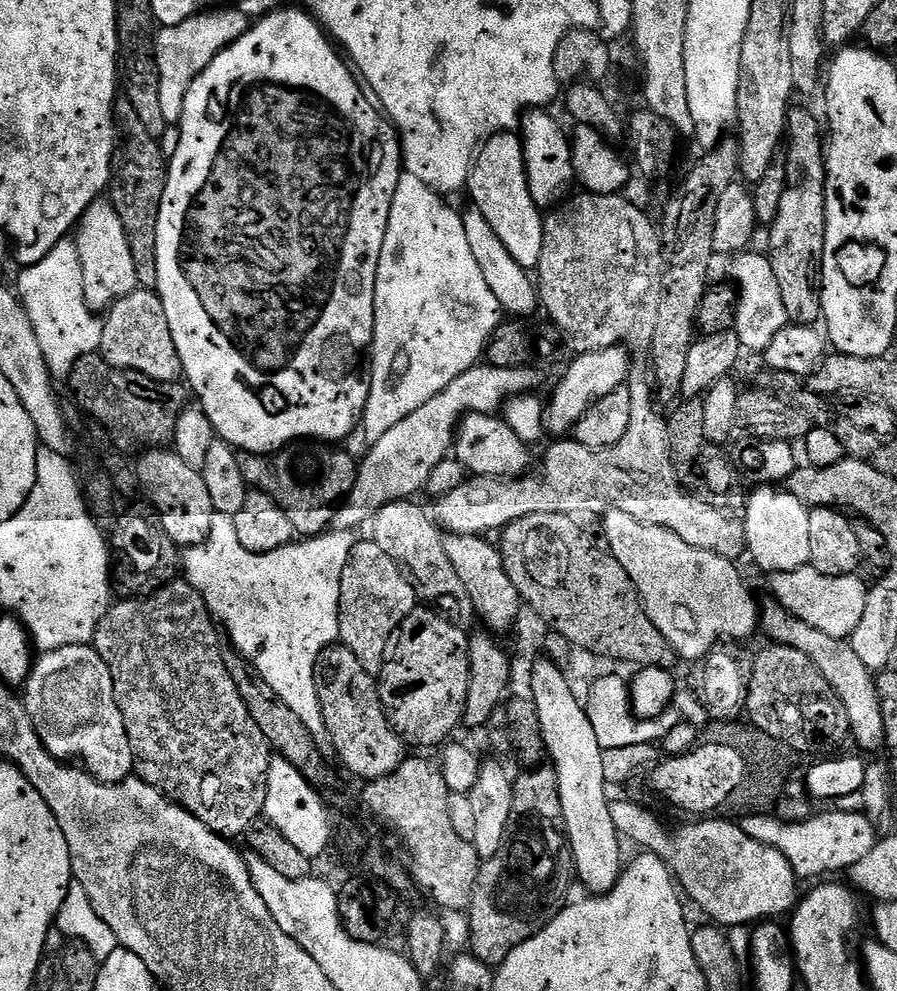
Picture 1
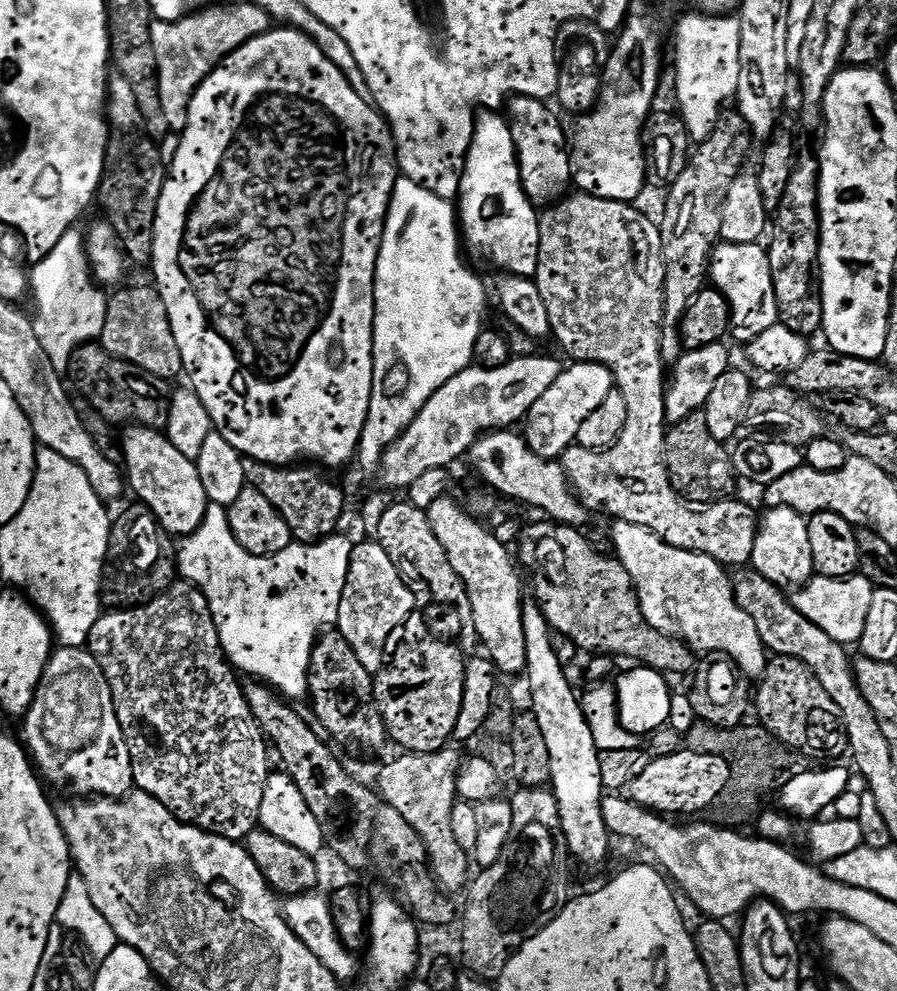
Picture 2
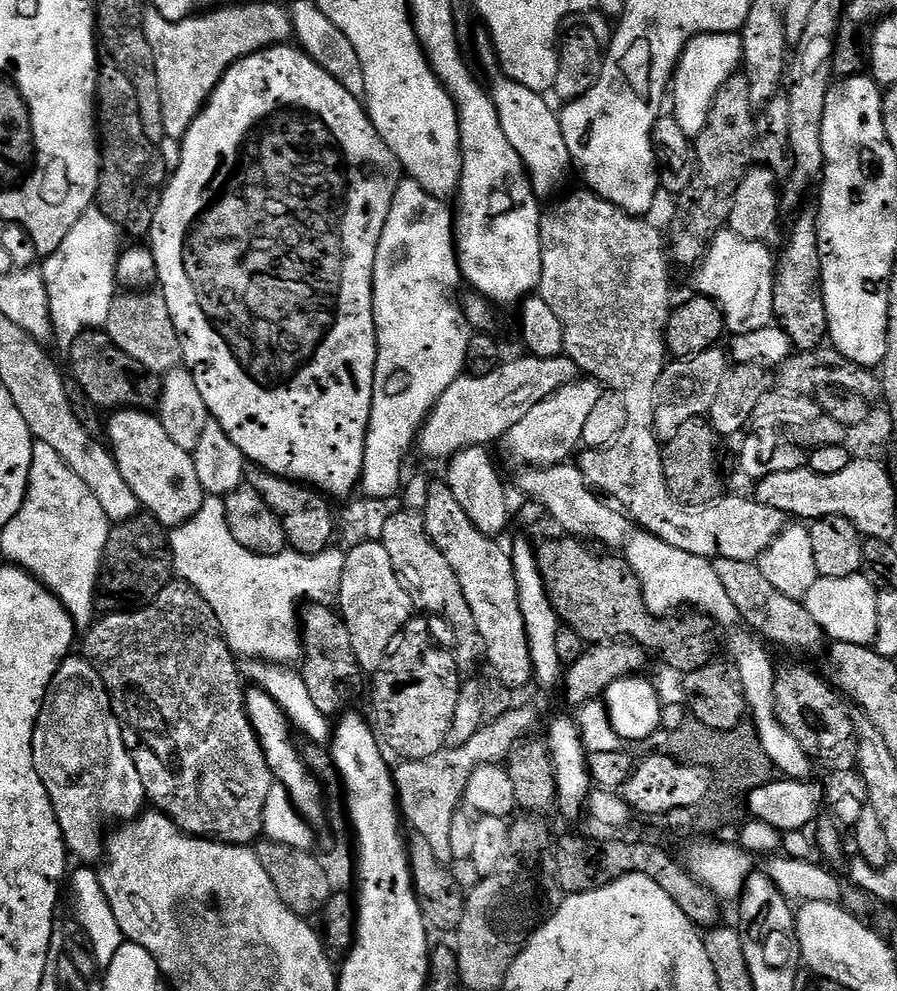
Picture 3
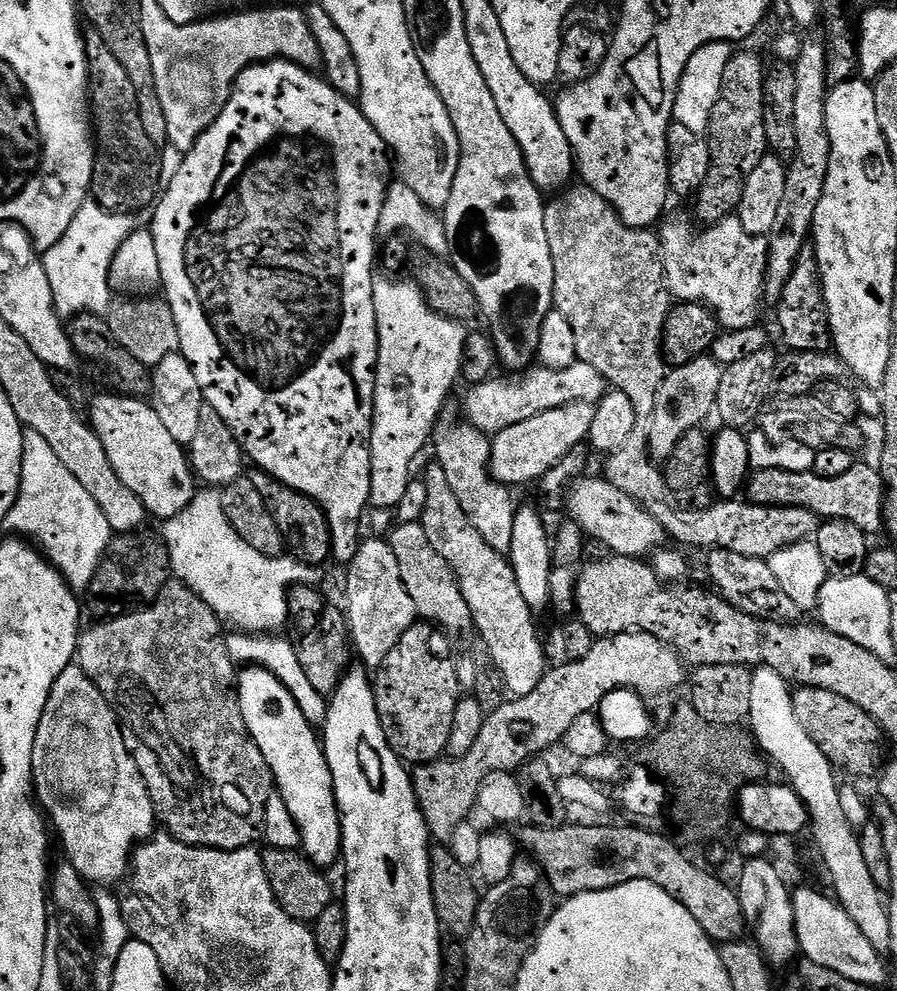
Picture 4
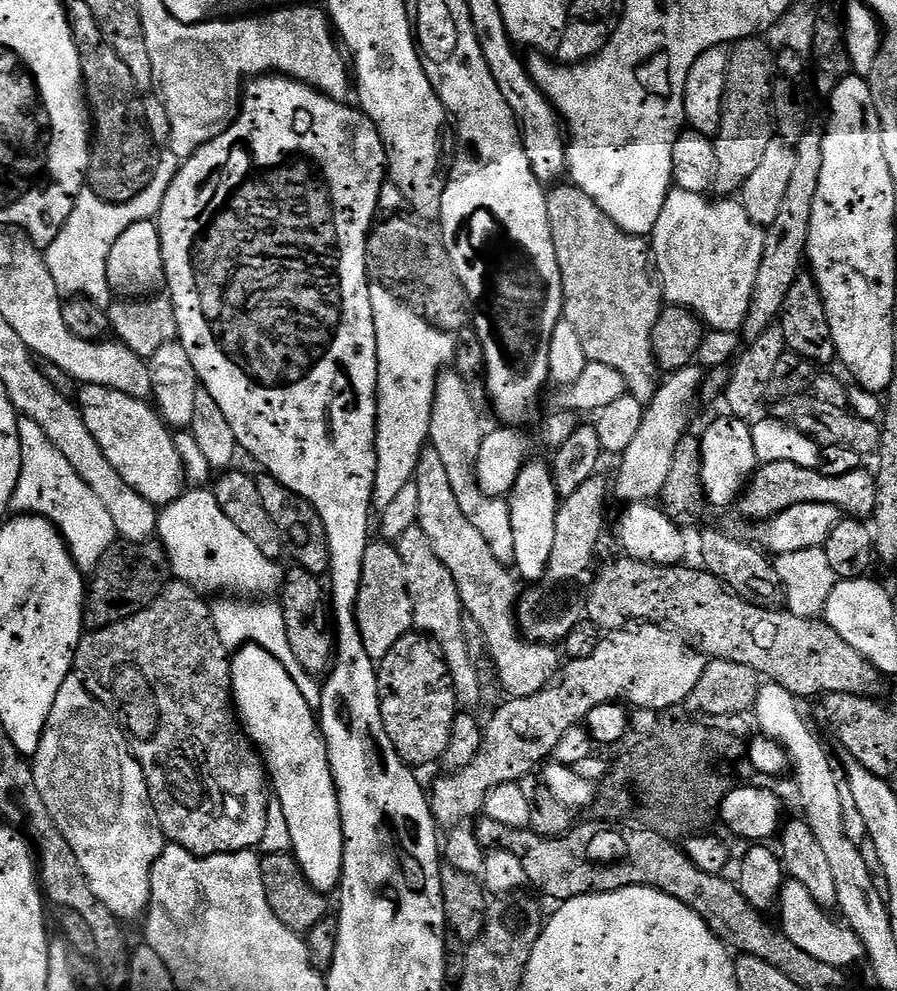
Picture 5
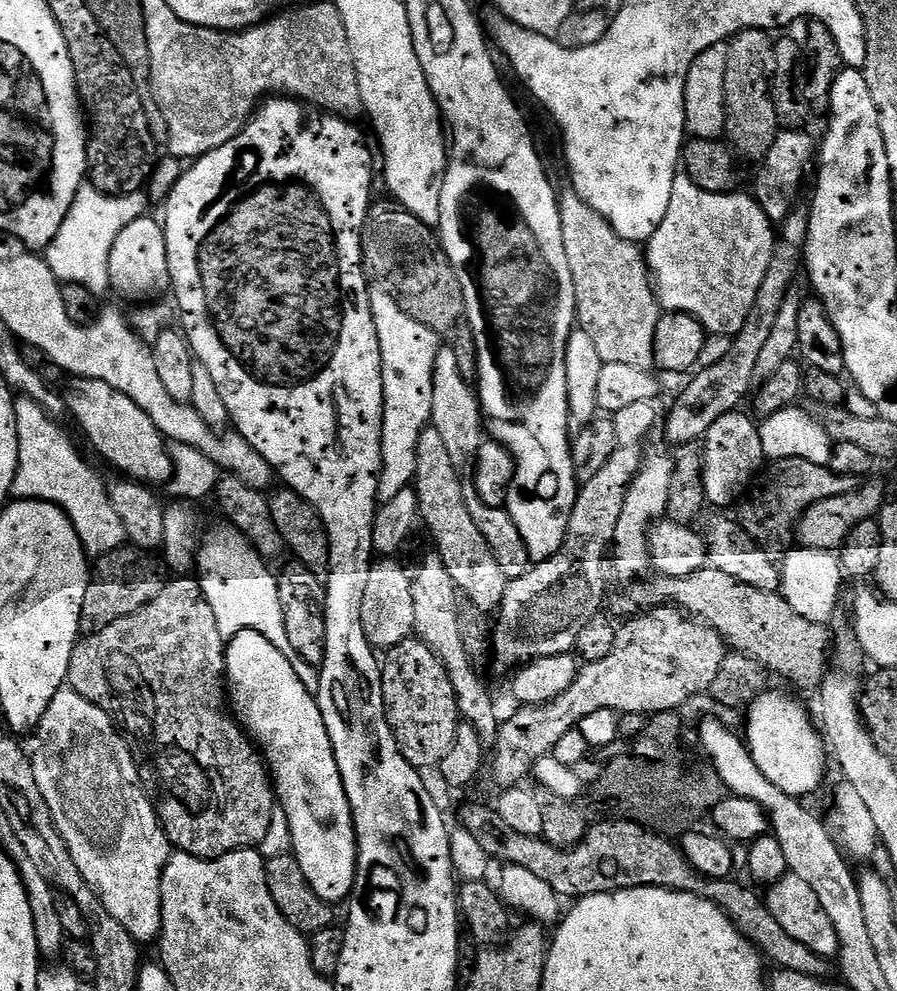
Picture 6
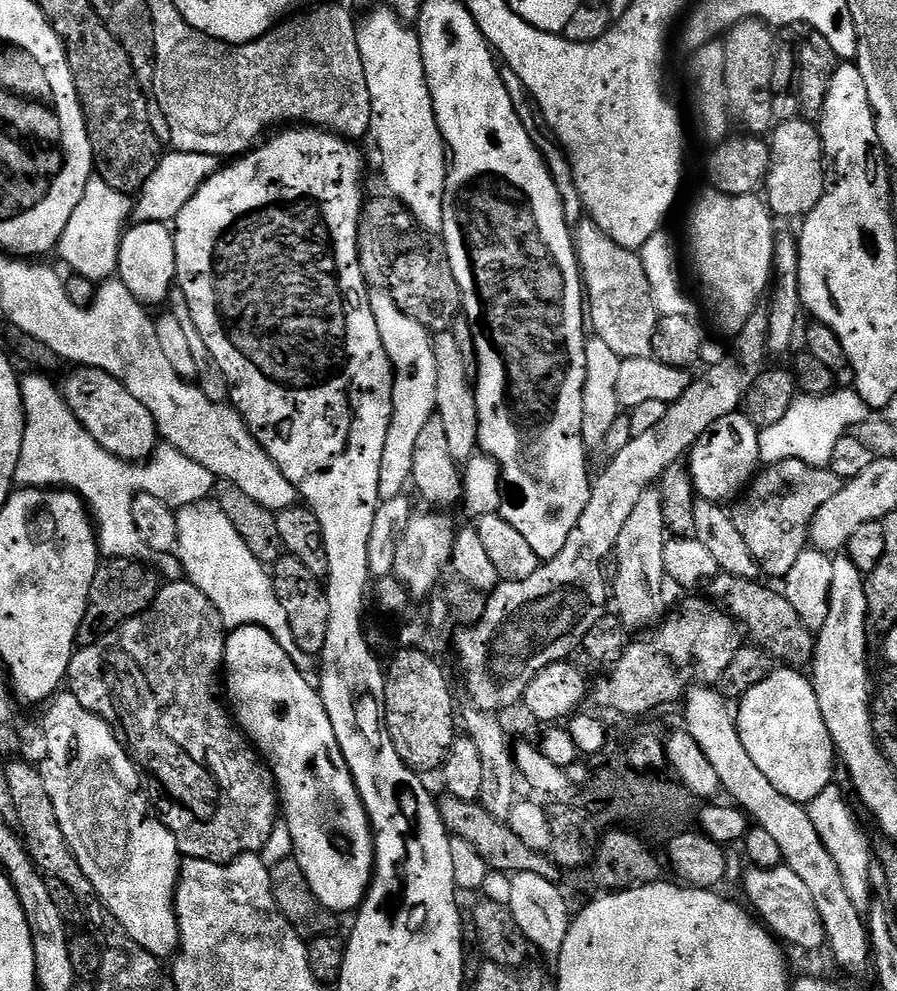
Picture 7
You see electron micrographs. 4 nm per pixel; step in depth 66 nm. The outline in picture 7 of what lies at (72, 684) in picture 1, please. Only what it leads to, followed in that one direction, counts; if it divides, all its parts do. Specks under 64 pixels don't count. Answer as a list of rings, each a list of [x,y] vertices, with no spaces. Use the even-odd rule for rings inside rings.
[[[67,690],[61,691],[47,708],[44,761],[39,761],[38,767],[42,782],[46,782],[46,794],[50,794],[50,802],[54,802],[54,814],[58,814],[62,834],[66,834],[66,842],[78,858],[82,874],[90,878],[100,903],[110,910],[122,931],[130,934],[130,938],[134,938],[134,942],[151,956],[171,957],[178,948],[176,931],[179,931],[179,926],[174,901],[182,863],[174,834],[150,807],[142,788],[140,792],[141,773],[113,725],[90,714],[90,710],[86,710],[86,706],[82,706],[82,702]]]

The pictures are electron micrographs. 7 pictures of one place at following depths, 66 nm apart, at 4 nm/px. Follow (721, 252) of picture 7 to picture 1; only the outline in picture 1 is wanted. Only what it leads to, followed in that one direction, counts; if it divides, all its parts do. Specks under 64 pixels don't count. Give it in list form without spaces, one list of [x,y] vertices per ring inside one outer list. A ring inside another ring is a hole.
[[[745,250],[731,261],[731,279],[740,293],[734,330],[740,339],[741,349],[748,351],[749,348],[756,354],[763,354],[770,342],[774,342],[778,330],[785,328],[790,321],[786,314],[786,306],[782,306],[782,290],[778,290],[778,278],[774,278],[771,259],[767,255],[759,256],[752,251]]]

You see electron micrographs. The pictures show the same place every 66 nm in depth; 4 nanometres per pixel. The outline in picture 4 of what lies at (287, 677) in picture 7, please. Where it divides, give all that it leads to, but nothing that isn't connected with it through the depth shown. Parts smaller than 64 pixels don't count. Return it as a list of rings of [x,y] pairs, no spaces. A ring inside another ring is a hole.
[[[259,666],[245,668],[248,669],[238,676],[242,718],[246,718],[248,732],[258,750],[262,750],[266,766],[270,766],[275,791],[286,802],[286,810],[290,810],[290,818],[298,826],[304,855],[317,868],[328,870],[341,855],[340,811],[321,737],[279,676]]]

